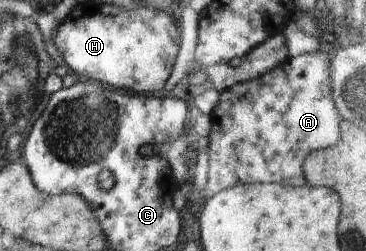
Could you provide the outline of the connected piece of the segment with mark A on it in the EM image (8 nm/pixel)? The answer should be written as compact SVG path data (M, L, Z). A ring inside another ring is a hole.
M321 48L314 53L303 53L293 58L288 58L284 63L277 65L274 69L268 70L264 75L253 80L235 83L233 86L219 92L219 100L216 107L212 109L209 118L212 122L208 138L207 153L209 155L209 170L207 184L203 191L204 195L211 198L222 190L237 186L238 184L286 184L294 187L302 187L307 184L303 174L303 163L310 152L314 150L334 147L341 138L339 123L341 117L336 109L335 101L331 94L331 59L333 51L330 48Z

